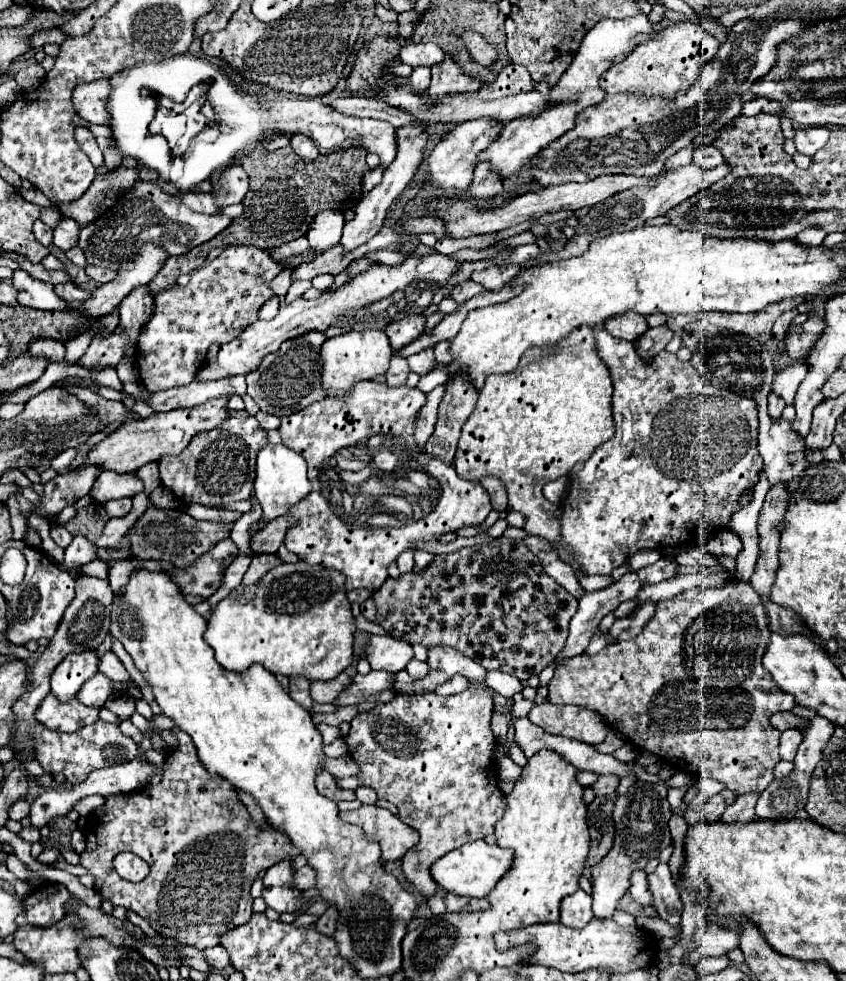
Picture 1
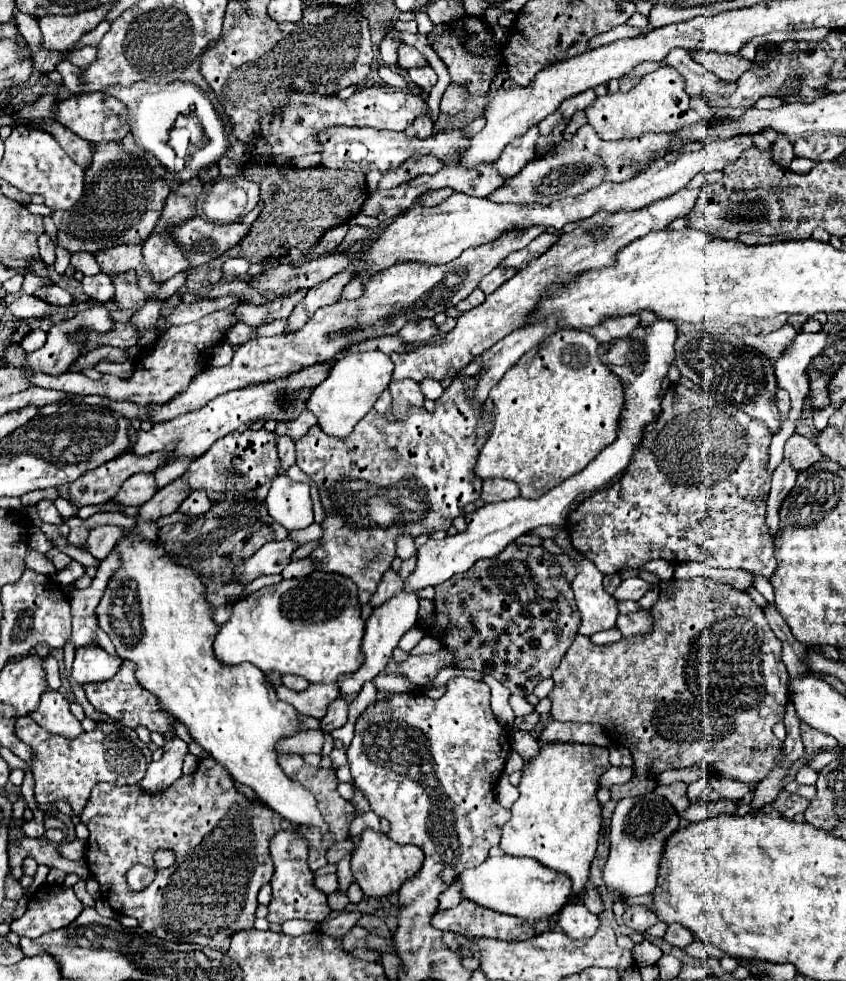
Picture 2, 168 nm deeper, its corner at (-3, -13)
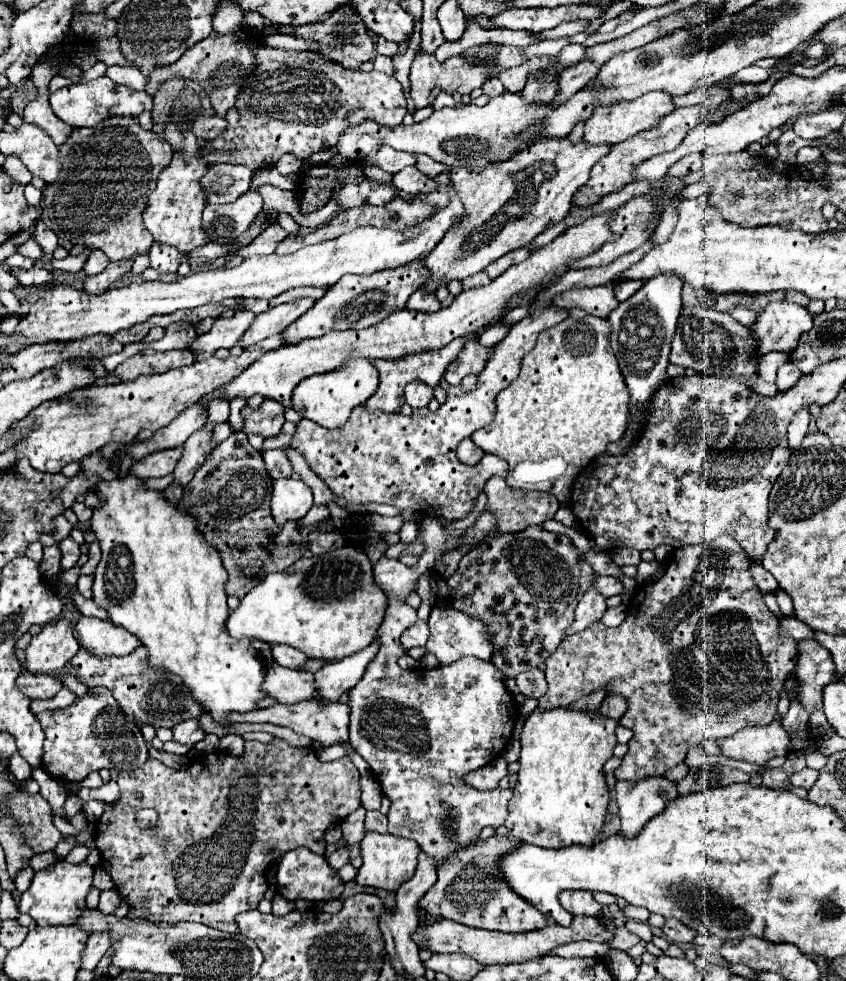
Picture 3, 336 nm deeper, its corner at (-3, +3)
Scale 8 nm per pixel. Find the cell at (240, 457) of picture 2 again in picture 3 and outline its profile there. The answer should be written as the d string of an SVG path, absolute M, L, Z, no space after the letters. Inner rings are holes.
M264 400L258 408L244 406L242 416L246 420L246 430L244 432L254 432L264 438L272 438L282 430L284 420L284 410L286 406L278 404L276 400Z

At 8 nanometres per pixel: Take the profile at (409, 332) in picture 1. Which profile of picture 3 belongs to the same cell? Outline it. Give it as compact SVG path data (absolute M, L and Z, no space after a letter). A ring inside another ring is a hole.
M416 290L410 296L406 308L408 310L416 310L416 312L436 312L436 310L440 310L440 300L432 292L420 292L420 290Z

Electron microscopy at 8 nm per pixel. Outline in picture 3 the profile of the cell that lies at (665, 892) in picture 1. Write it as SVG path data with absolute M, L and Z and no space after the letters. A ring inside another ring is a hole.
M668 920L668 922L664 924L662 932L664 932L664 936L666 936L670 942L674 942L674 944L692 944L694 938L696 938L696 932L690 930L690 928L686 928L686 926L680 924L678 920Z

